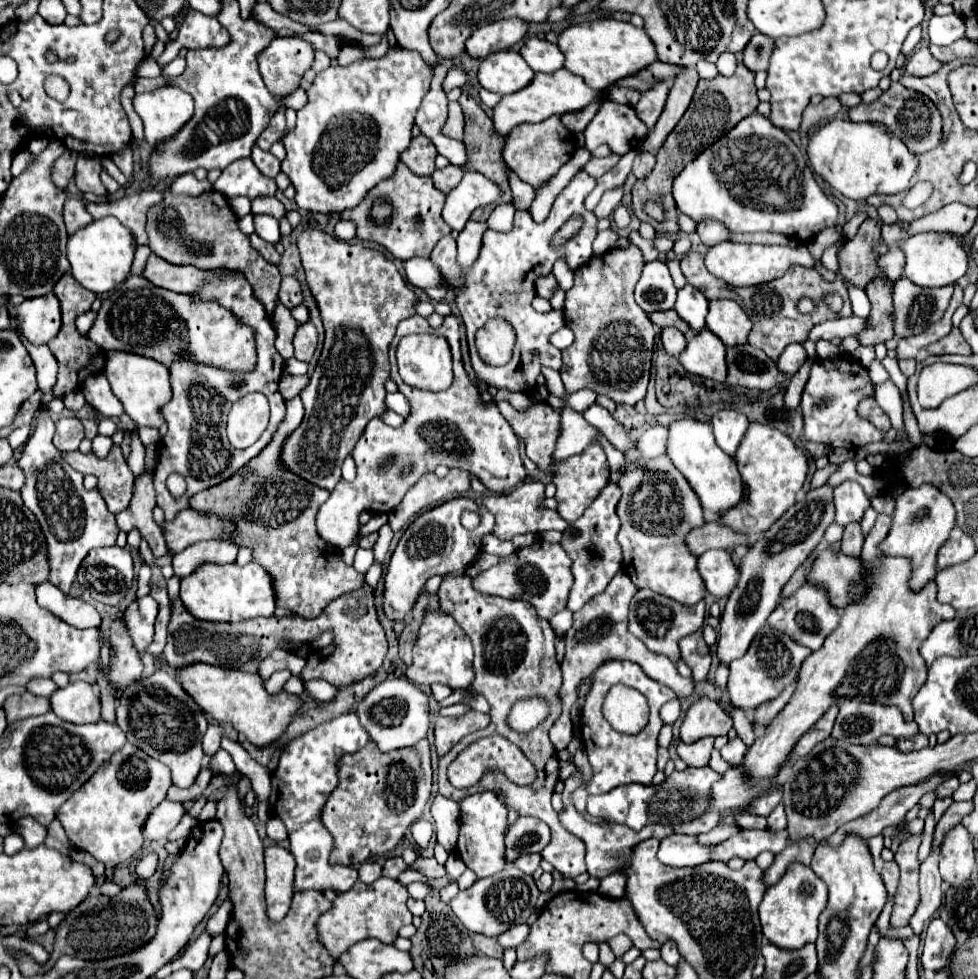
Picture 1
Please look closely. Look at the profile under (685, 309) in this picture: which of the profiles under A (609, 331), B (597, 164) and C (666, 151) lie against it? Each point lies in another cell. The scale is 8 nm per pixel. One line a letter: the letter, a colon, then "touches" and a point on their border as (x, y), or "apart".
A: apart
B: apart
C: apart

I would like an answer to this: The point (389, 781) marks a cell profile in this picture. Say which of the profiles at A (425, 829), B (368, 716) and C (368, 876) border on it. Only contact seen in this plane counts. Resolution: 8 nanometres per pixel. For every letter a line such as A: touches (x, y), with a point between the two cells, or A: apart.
A: touches (413, 822)
B: touches (395, 749)
C: touches (366, 860)

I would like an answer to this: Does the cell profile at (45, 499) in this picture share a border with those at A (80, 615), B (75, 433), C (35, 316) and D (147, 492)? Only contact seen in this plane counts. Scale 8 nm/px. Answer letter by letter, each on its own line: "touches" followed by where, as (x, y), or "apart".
A: touches (57, 587)
B: touches (52, 438)
C: touches (32, 342)
D: touches (116, 523)

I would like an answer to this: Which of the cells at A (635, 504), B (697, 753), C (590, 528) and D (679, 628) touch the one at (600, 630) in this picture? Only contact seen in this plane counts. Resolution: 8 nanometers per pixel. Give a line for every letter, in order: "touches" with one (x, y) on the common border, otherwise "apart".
A: touches (630, 578)
B: apart
C: touches (598, 593)
D: touches (639, 639)

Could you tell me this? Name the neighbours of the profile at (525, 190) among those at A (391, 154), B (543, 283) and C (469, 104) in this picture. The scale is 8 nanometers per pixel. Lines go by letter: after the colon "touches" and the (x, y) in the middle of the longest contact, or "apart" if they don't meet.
A: apart
B: apart
C: touches (509, 185)

